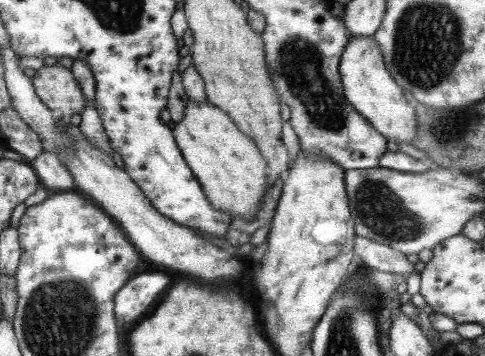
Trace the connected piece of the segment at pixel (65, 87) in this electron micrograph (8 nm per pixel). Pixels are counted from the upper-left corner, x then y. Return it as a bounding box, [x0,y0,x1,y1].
[30,64,86,118]

